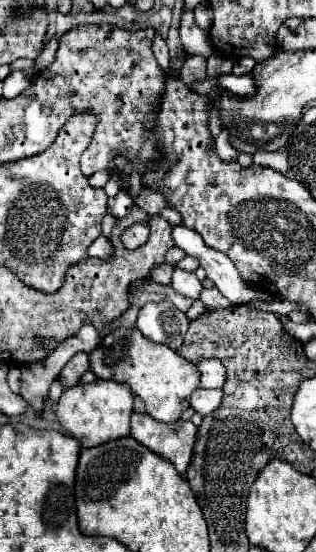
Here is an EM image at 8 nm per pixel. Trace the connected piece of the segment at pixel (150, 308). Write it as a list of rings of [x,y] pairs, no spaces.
[[[171,302],[163,304],[145,304],[137,316],[137,330],[157,342],[165,344],[171,350],[179,350],[183,336],[189,328],[189,318],[177,310]]]

